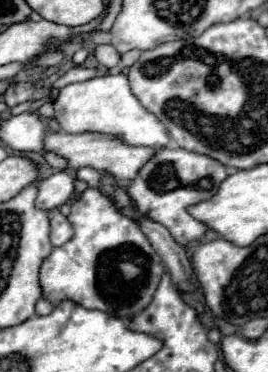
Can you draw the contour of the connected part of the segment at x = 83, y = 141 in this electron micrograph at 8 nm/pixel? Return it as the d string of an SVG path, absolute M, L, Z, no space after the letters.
M47 131L43 137L43 149L67 159L69 169L73 169L73 171L77 171L81 167L93 167L99 173L107 173L117 181L131 181L131 177L135 177L135 173L143 167L143 161L149 161L151 153L155 153L155 149L123 145L123 141L115 141L113 137L103 137L101 133L69 135L69 133L61 133L61 131Z

